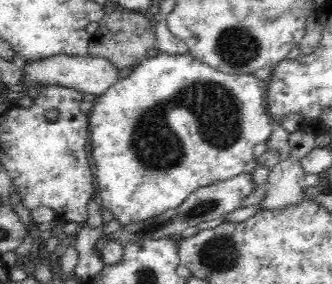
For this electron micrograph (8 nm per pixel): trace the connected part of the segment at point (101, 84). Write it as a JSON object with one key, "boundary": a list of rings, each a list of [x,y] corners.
{"boundary":[[[55,55],[42,61],[35,61],[27,65],[22,65],[23,80],[26,84],[57,84],[57,86],[73,88],[81,93],[91,93],[95,96],[102,96],[109,87],[117,84],[121,78],[121,71],[113,62],[105,57],[97,56],[73,56]]]}

